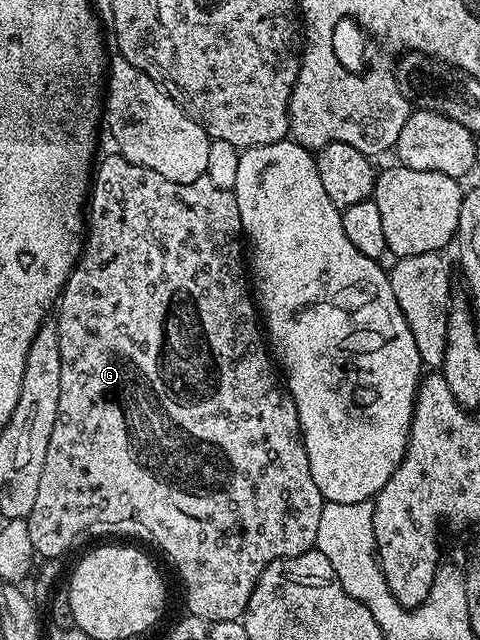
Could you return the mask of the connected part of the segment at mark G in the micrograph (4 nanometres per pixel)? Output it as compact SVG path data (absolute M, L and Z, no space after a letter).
M112 153L105 160L96 164L91 176L91 190L87 200L87 230L83 235L81 254L77 257L77 263L73 271L67 277L65 289L61 292L61 298L55 307L55 322L59 333L59 413L55 417L55 429L51 429L51 441L47 441L47 461L43 465L43 477L39 477L39 497L35 512L35 551L42 560L61 559L64 551L76 541L80 535L88 531L110 531L113 535L126 535L126 540L140 541L142 544L154 543L163 554L169 558L171 566L177 570L181 578L181 587L185 590L185 611L188 614L206 619L207 621L237 621L242 618L251 601L251 593L267 565L271 565L277 559L290 559L299 557L304 551L314 550L319 533L319 513L325 508L325 498L319 493L319 485L315 485L315 477L311 477L311 465L307 461L307 449L301 440L301 426L295 409L295 401L289 396L289 392L271 358L271 352L267 346L266 336L263 334L262 324L259 322L259 312L254 296L251 294L251 279L247 274L247 259L243 254L243 232L241 218L239 217L239 205L232 190L228 186L220 187L212 183L209 177L193 181L191 184L175 184L169 181L153 169L144 168L143 165L132 164L118 153Z

